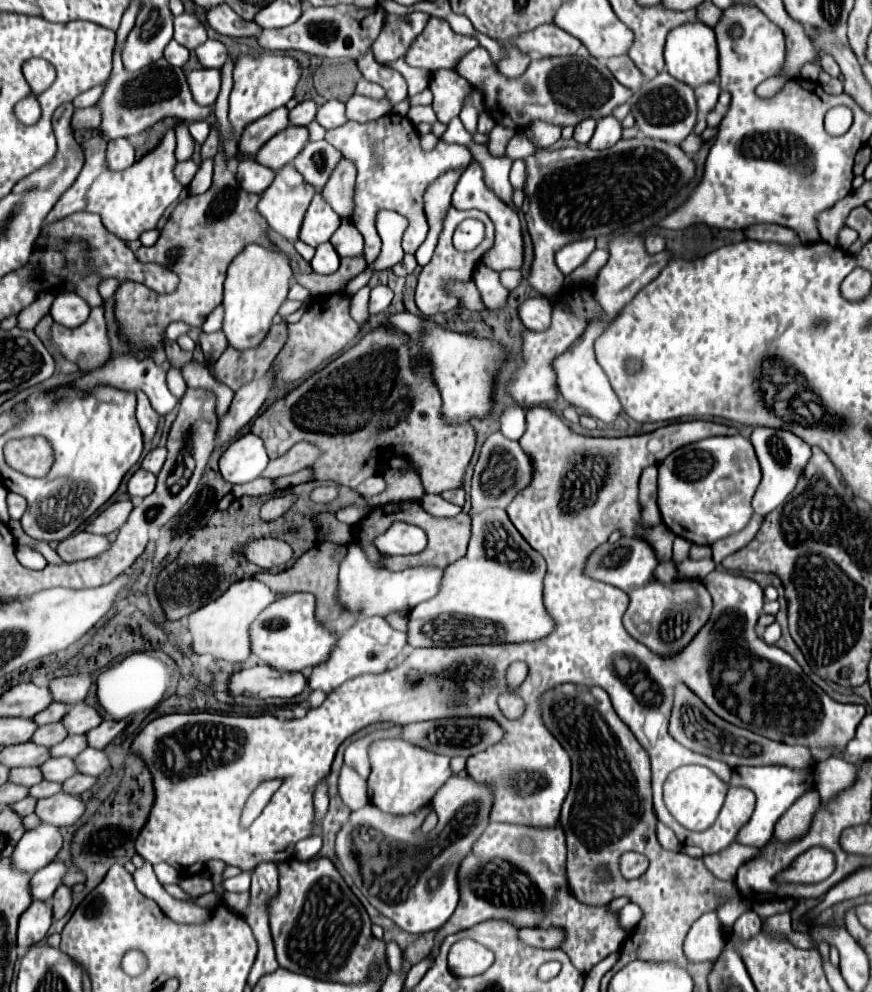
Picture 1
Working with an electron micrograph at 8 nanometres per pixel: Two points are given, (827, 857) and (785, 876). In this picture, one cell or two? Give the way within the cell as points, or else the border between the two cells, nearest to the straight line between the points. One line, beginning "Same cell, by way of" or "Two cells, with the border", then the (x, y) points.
Same cell, by way of (820, 857), (809, 871)

